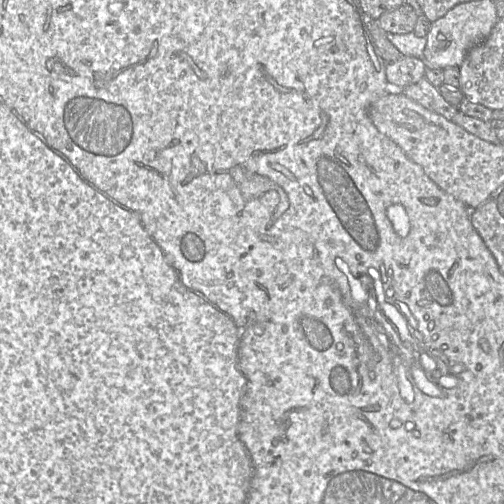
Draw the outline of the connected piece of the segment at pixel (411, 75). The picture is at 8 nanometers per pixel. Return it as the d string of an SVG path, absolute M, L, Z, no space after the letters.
M405 55L396 61L385 63L385 68L391 92L403 92L405 87L425 77L426 70L423 60Z

